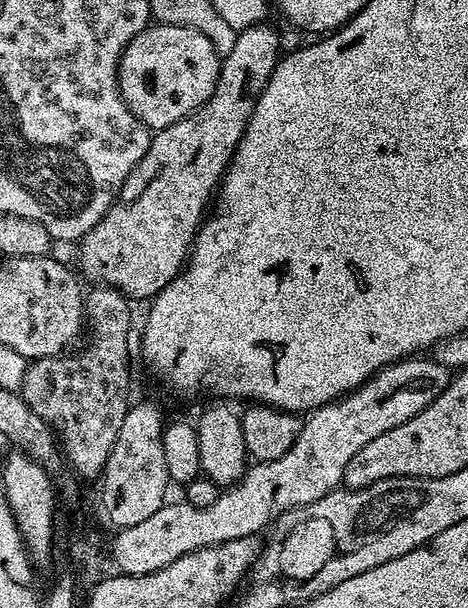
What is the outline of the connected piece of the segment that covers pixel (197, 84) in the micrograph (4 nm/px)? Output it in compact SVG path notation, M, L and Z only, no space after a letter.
M149 24L122 51L117 79L130 111L149 131L165 129L200 109L214 91L220 74L221 54L202 31L189 25Z

